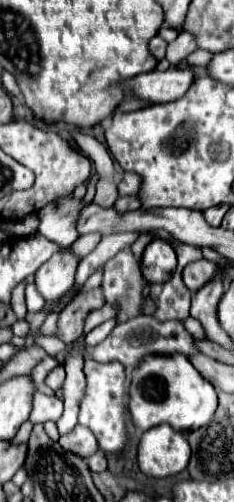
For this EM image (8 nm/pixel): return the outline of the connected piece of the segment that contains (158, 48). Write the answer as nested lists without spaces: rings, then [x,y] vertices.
[[[154,36],[152,42],[150,42],[150,52],[152,52],[158,60],[162,60],[162,58],[166,56],[166,46],[168,46],[166,40],[162,40],[160,36]]]

